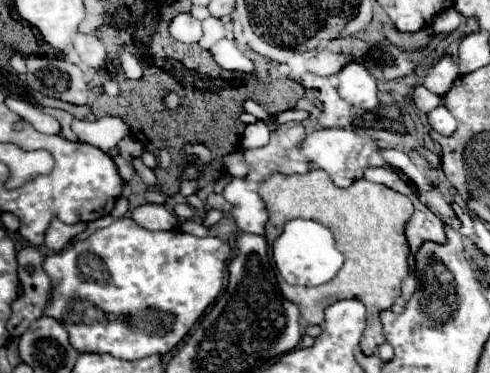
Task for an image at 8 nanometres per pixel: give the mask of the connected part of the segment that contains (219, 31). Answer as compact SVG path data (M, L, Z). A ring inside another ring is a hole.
M207 17L207 19L203 21L203 31L205 31L205 35L203 35L203 39L199 41L199 45L201 45L203 49L209 49L217 39L225 37L225 27L223 27L221 19L217 19L217 17Z

